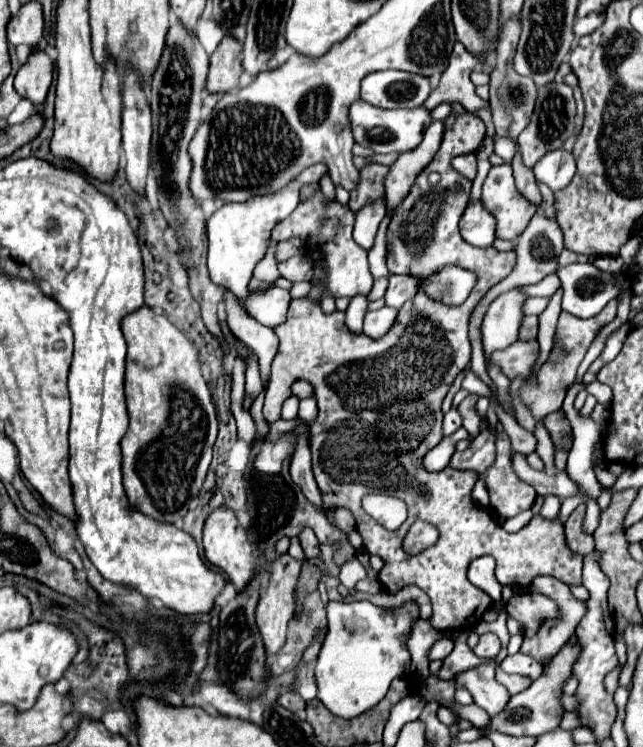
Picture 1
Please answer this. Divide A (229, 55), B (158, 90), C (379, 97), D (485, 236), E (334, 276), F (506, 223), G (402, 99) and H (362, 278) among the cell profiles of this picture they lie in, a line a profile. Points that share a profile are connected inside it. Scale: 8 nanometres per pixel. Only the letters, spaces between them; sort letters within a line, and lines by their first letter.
A
B
C G
D
E H
F

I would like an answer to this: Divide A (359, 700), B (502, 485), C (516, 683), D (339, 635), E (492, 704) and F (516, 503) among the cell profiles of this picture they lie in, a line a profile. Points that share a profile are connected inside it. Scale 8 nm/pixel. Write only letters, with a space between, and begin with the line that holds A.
A D
B F
C
E

